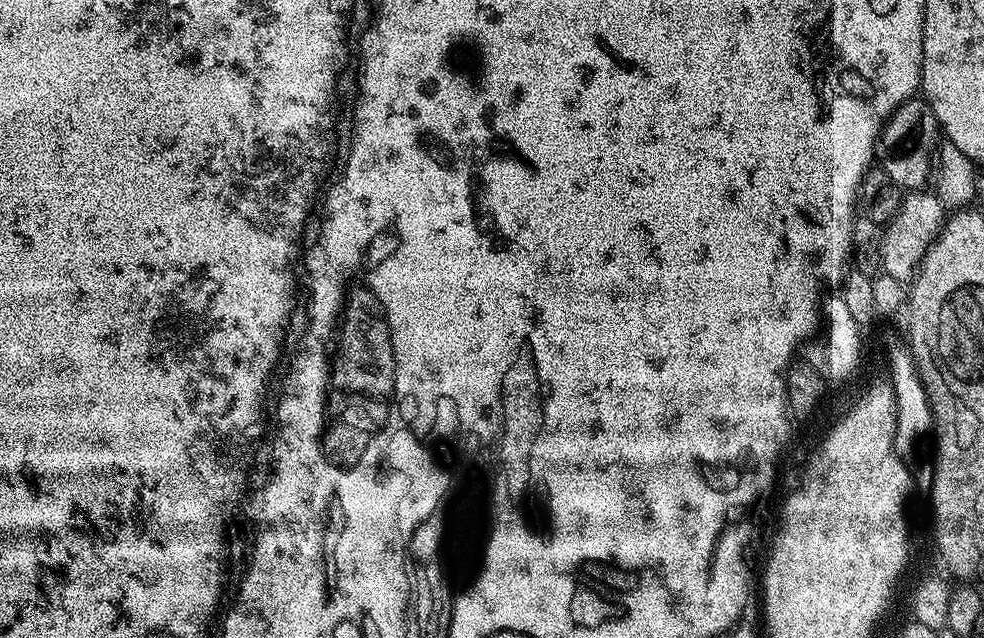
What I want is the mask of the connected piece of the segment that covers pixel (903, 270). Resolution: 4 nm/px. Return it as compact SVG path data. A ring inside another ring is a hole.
M912 190L900 201L893 220L888 221L880 240L880 267L883 275L905 282L915 277L924 255L946 223L946 210L932 190Z

